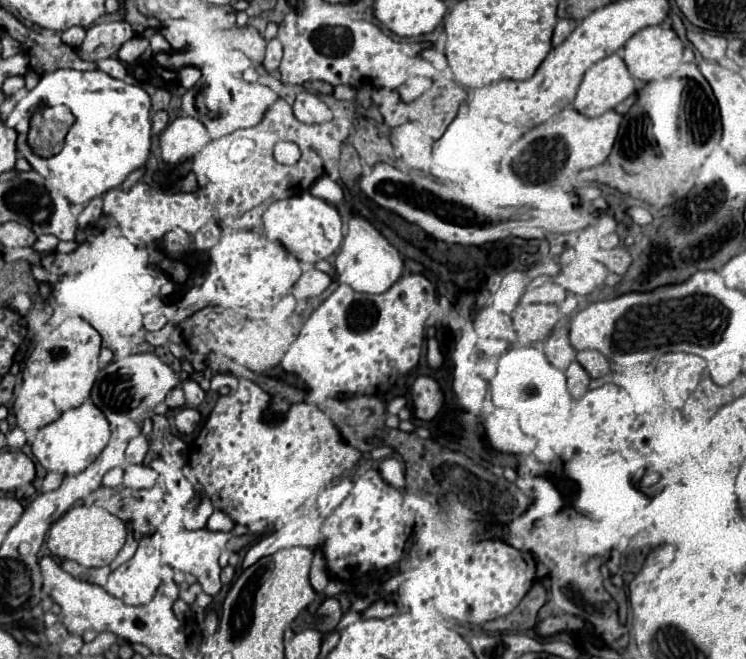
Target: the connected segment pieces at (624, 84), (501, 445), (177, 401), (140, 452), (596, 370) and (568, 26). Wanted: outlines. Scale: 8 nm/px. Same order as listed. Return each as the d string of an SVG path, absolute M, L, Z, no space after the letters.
M619 54L593 64L577 90L573 108L585 116L601 116L635 92L635 82Z
M495 410L491 416L485 418L485 432L489 444L505 454L531 454L533 440L525 436L517 424L517 418L511 410Z
M175 386L175 388L167 394L165 404L167 404L171 410L177 410L177 408L183 408L183 406L185 406L185 394L183 394L181 386Z
M143 434L135 436L135 438L129 442L129 446L127 446L125 462L127 462L127 464L141 464L143 458L145 458L145 454L147 454L147 448L149 448L147 438L145 438Z
M581 350L577 352L577 362L587 370L591 378L601 378L609 374L609 360L597 350Z
M571 18L559 20L557 26L555 26L555 32L553 32L553 46L559 46L575 30L575 26L577 26L577 22L571 20Z

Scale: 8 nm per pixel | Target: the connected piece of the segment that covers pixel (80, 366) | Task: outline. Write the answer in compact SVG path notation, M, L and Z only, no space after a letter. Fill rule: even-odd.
M81 318L65 320L57 330L41 340L27 360L27 368L21 374L21 390L13 402L17 426L23 432L35 432L37 428L55 422L65 410L83 404L89 398L99 372L99 350L101 336Z

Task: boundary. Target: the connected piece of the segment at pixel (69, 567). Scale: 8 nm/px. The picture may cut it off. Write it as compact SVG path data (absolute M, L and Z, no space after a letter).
M63 560L61 568L65 572L69 572L71 576L79 578L79 580L85 580L85 582L91 582L91 584L97 584L97 586L105 586L107 584L107 578L111 574L109 566L101 566L101 568L85 568L77 562L71 562L71 560Z

